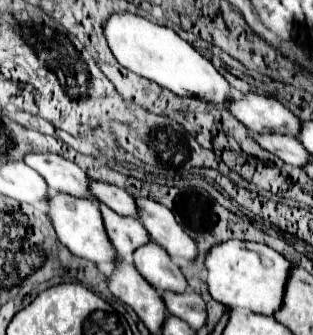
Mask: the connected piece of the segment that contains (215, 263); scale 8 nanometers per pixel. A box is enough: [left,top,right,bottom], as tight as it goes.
[206,240,292,316]

